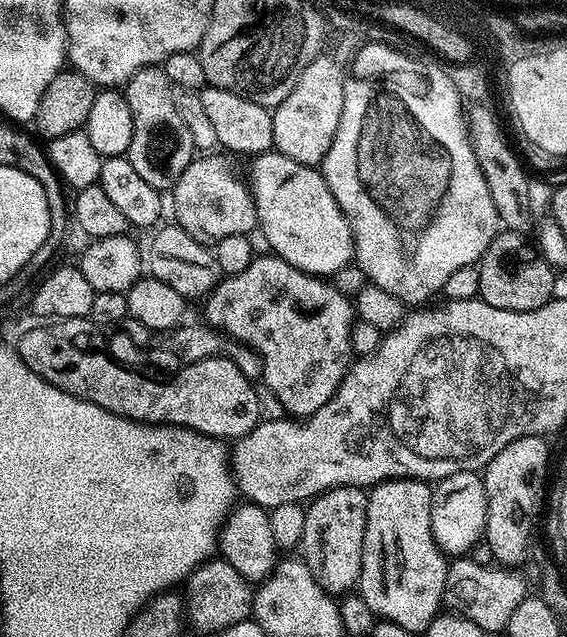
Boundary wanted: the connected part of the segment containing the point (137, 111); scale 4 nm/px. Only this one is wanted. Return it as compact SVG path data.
M145 65L135 75L131 75L123 86L127 107L131 107L131 147L127 158L131 166L139 171L151 187L160 191L168 190L183 175L183 171L195 159L195 150L191 131L183 127L179 115L175 112L175 103L171 103L171 91L167 75L161 65Z

